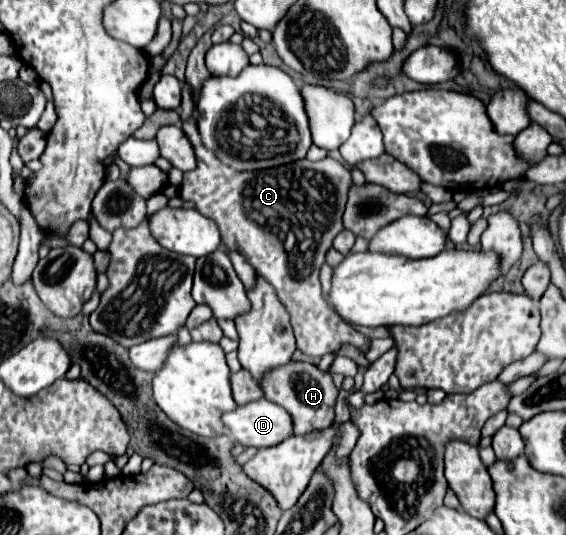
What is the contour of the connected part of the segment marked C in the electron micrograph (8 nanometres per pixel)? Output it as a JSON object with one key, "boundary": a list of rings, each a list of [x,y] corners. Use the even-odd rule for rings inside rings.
{"boundary":[[[197,118],[183,122],[183,132],[195,148],[197,168],[183,172],[179,196],[191,202],[195,210],[213,218],[221,230],[221,246],[227,252],[239,252],[277,292],[277,298],[291,314],[297,348],[309,356],[337,356],[345,344],[361,350],[365,356],[371,338],[355,330],[339,318],[337,312],[323,300],[319,284],[319,268],[333,238],[343,230],[341,216],[347,202],[347,188],[351,186],[349,170],[333,160],[323,158],[311,162],[307,158],[265,170],[239,172],[225,166],[213,152],[209,152],[197,128]],[[291,228],[291,250],[285,248],[285,234]]]}

